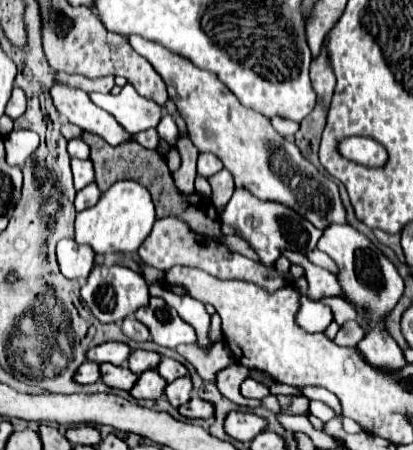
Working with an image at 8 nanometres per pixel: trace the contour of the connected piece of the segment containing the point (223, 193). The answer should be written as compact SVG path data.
M224 168L217 175L213 175L209 179L209 183L213 187L213 203L215 203L215 207L221 207L223 203L230 200L231 193L234 193L235 190L235 184L231 173L227 169Z

